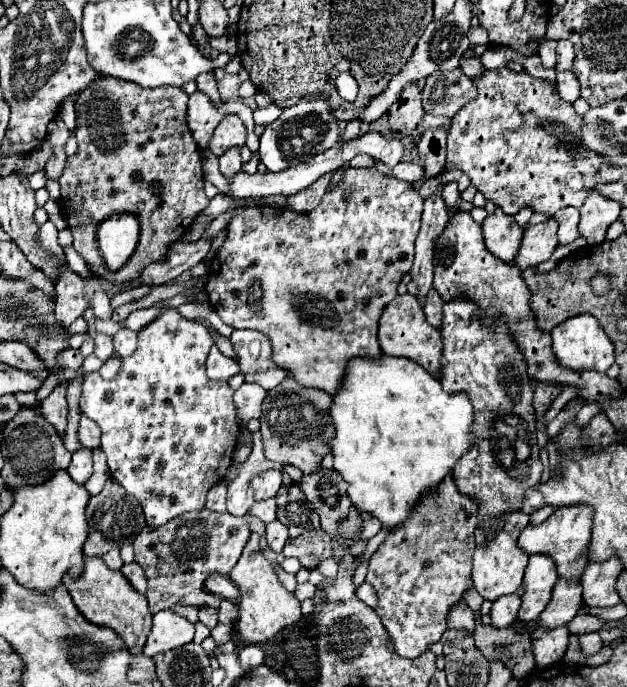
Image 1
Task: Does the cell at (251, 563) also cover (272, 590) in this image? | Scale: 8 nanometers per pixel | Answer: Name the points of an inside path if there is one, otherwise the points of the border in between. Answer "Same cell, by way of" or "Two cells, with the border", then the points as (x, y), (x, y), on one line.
Same cell, by way of (255, 576)

